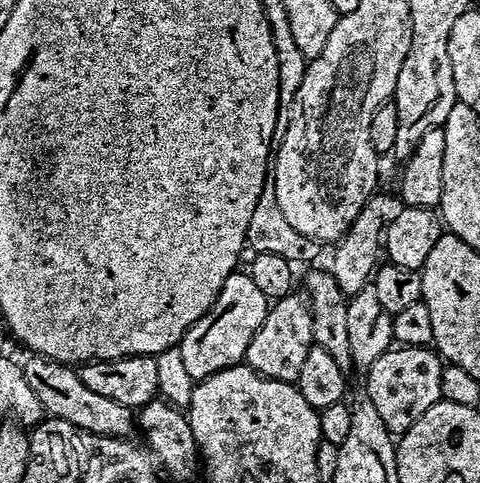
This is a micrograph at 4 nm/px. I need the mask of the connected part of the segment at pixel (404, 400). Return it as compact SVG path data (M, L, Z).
M396 346L388 349L374 362L364 378L364 385L378 416L388 432L401 436L430 408L442 398L441 374L444 362L439 353L427 348Z

